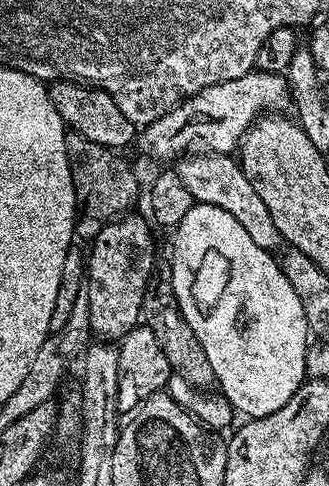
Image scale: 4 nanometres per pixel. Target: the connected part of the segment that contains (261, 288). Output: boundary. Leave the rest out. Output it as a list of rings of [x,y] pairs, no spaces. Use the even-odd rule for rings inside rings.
[[[195,203],[188,211],[188,215],[184,215],[182,222],[176,226],[176,233],[178,233],[178,238],[174,241],[174,270],[168,273],[168,280],[172,283],[178,306],[188,327],[192,327],[196,339],[200,339],[200,347],[204,347],[204,355],[208,355],[208,363],[212,363],[217,388],[223,397],[230,400],[230,406],[239,414],[247,413],[245,415],[247,418],[267,417],[280,411],[280,407],[284,407],[284,403],[288,403],[288,399],[292,399],[292,395],[296,395],[296,391],[308,377],[306,350],[312,344],[312,334],[308,319],[305,318],[300,296],[292,289],[292,284],[285,277],[281,264],[276,259],[274,262],[275,254],[269,249],[258,247],[256,242],[249,237],[248,231],[244,231],[244,227],[240,227],[240,223],[236,223],[236,219],[232,219],[232,215],[228,215],[228,211],[220,211],[220,207]]]

